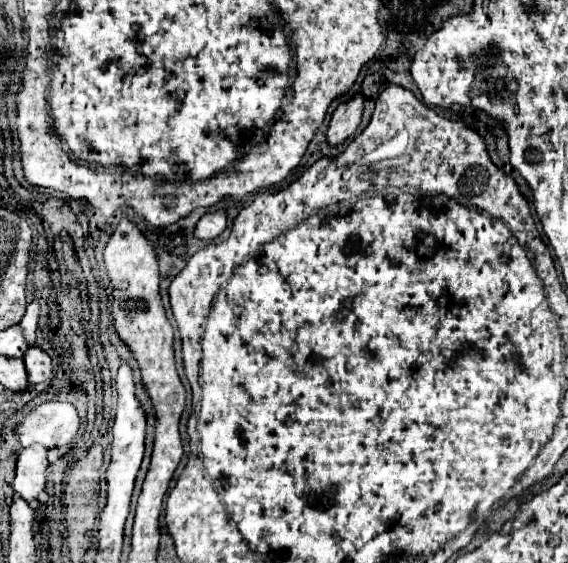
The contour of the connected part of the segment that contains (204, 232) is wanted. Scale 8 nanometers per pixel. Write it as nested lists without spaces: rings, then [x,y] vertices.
[[[218,210],[218,212],[208,212],[206,216],[202,216],[196,224],[194,234],[202,240],[212,240],[216,238],[222,230],[226,228],[226,212]]]

